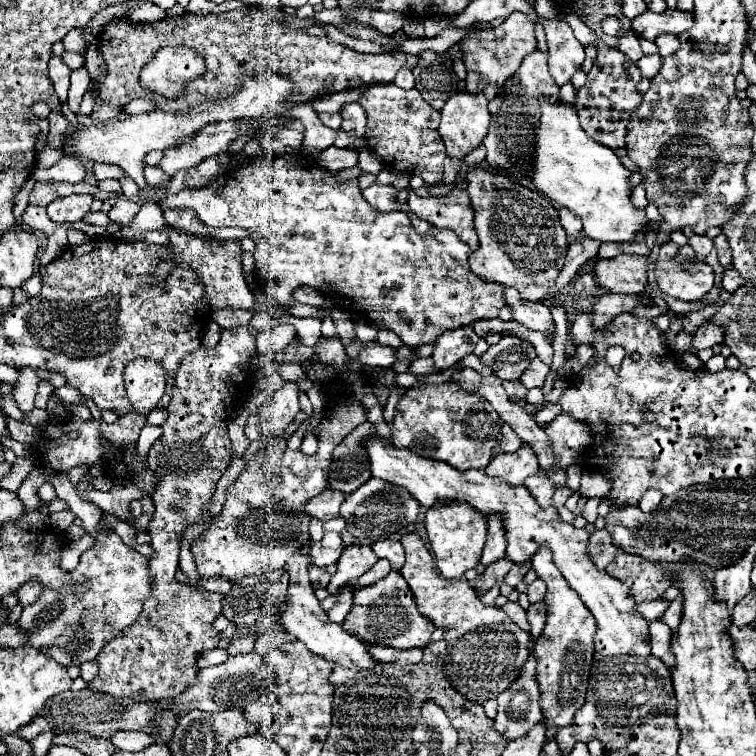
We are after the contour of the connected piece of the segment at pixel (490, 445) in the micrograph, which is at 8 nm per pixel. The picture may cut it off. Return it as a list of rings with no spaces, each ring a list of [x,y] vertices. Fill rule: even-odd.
[[[453,382],[417,384],[405,390],[399,398],[391,442],[395,448],[409,448],[417,456],[447,462],[457,470],[485,468],[493,458],[499,428],[499,416],[483,396],[467,392]]]

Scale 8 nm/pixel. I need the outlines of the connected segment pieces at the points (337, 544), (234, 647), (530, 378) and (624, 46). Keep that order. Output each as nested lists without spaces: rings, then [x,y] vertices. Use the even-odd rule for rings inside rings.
[[[325,532],[325,536],[319,542],[311,542],[311,564],[325,568],[329,564],[337,564],[339,556],[343,552],[341,536],[337,532]]]
[[[243,636],[243,638],[235,638],[225,650],[229,656],[235,656],[235,654],[247,654],[247,652],[253,652],[253,642],[255,638],[253,636]]]
[[[535,357],[529,368],[522,374],[520,380],[527,389],[541,388],[545,384],[549,370],[550,368],[547,368],[538,357]]]
[[[627,32],[625,36],[619,36],[619,42],[617,42],[617,50],[621,50],[629,60],[637,62],[641,56],[643,56],[643,50],[641,50],[641,44],[639,44],[639,38],[633,36],[633,32]]]

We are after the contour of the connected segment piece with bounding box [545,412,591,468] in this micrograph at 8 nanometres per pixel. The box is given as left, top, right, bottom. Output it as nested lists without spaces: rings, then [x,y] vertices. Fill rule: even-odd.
[[[565,412],[547,424],[545,432],[553,440],[553,452],[559,460],[559,468],[571,466],[579,452],[591,444],[589,428],[585,428],[579,420],[573,420],[573,416],[565,416]]]

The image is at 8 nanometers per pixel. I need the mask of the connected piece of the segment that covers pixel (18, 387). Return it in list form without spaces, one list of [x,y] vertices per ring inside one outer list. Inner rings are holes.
[[[19,368],[17,370],[17,380],[15,380],[13,396],[15,396],[21,412],[33,410],[33,400],[35,400],[35,394],[37,394],[39,380],[41,378],[39,378],[35,368]]]

